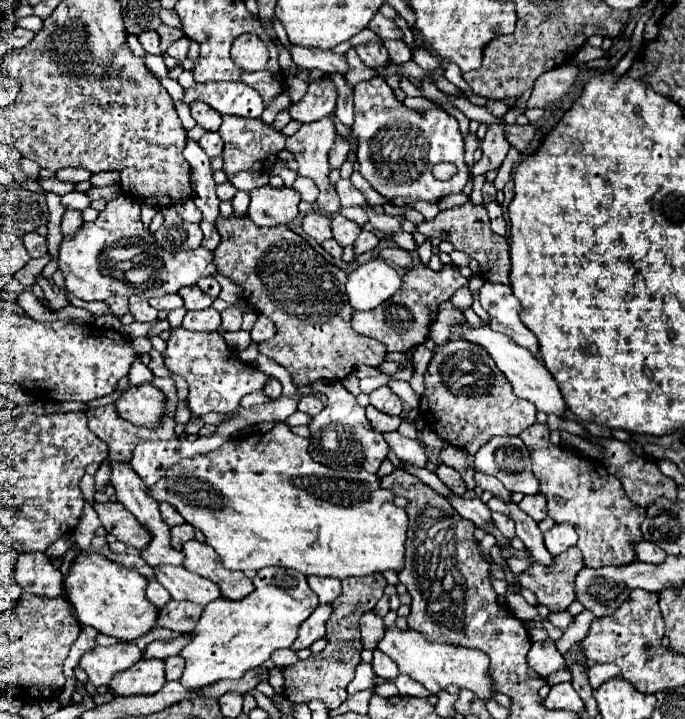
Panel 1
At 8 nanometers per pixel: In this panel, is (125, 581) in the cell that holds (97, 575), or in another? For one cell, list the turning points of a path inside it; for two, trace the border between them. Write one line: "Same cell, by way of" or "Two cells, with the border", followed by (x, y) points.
Same cell, by way of (111, 571)

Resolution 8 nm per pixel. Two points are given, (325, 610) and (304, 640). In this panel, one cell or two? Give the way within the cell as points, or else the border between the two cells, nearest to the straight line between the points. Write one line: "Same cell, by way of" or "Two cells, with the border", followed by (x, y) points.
Same cell, by way of (310, 638)

